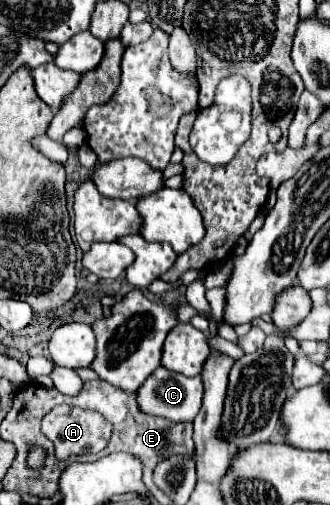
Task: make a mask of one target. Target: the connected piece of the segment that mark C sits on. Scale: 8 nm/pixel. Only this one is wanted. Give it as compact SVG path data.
M160 366L138 390L138 402L142 412L146 414L156 414L156 416L164 416L168 420L182 420L182 422L192 422L194 416L198 414L198 408L202 404L202 394L204 394L204 386L202 386L202 376L194 376L188 378L184 374L172 372L164 366Z

